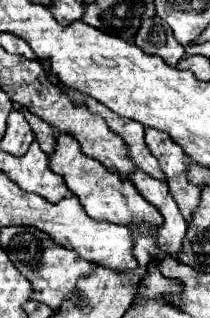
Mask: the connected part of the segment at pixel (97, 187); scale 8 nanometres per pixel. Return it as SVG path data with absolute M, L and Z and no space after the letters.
M70 134L56 136L56 152L50 156L48 166L52 172L56 172L64 178L68 190L80 200L82 208L86 210L86 214L90 218L106 220L106 222L114 222L114 224L124 224L124 226L148 222L152 228L158 228L162 224L160 212L140 196L140 192L134 188L134 184L128 178L120 176L112 168L106 168L98 160L84 156L80 152L76 140L72 140Z

